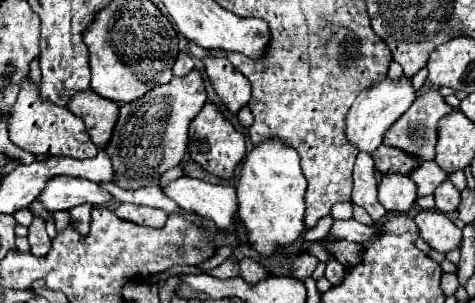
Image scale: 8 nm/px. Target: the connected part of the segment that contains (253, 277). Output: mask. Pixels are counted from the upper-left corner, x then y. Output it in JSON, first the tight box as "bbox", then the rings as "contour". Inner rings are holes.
{"bbox":[240,258,270,284],"contour":[[[242,258],[240,260],[240,278],[246,280],[248,284],[260,282],[262,278],[266,278],[270,274],[270,270],[266,268],[266,264],[262,264],[264,260],[252,260],[252,258]]]}

